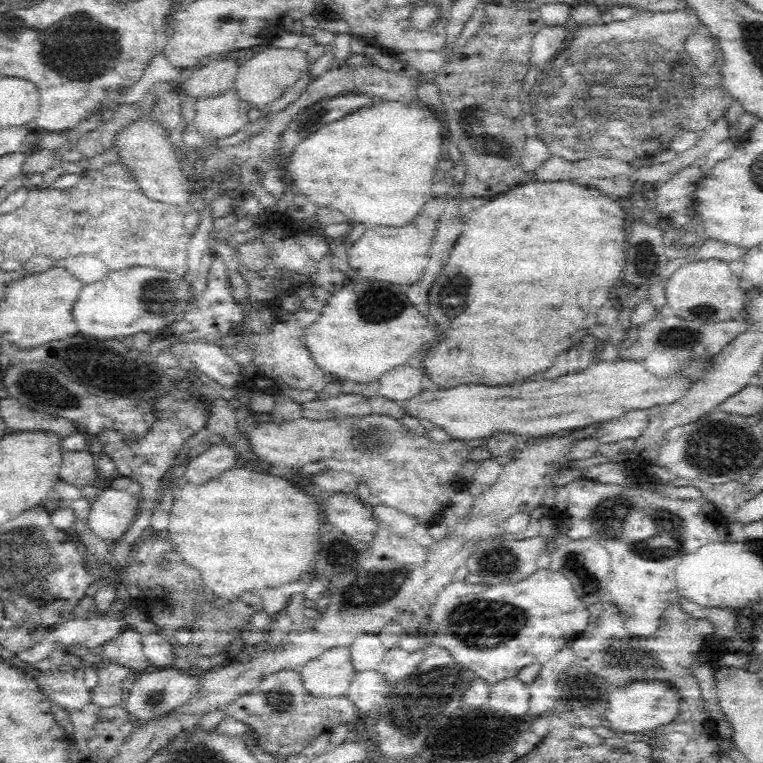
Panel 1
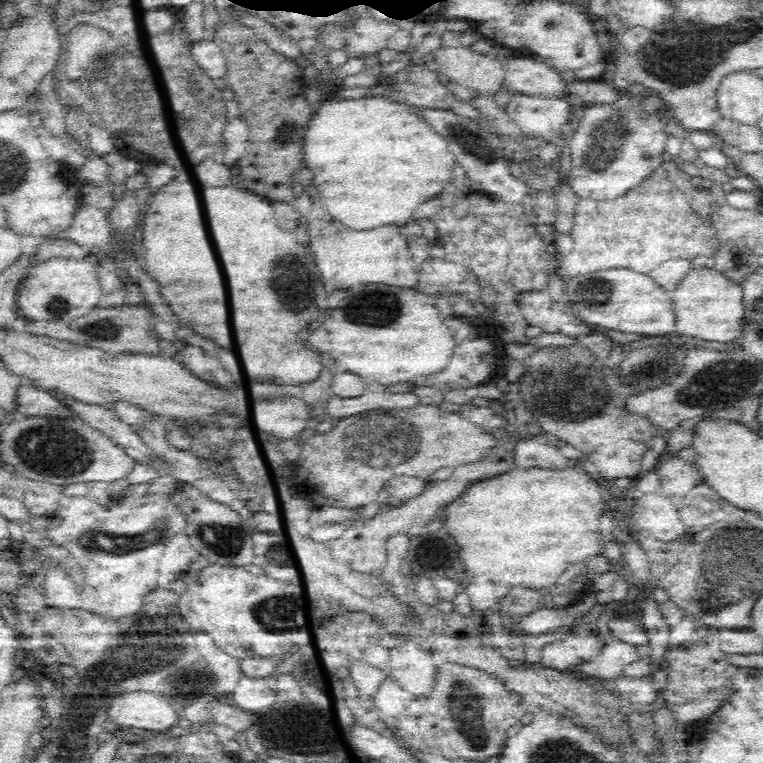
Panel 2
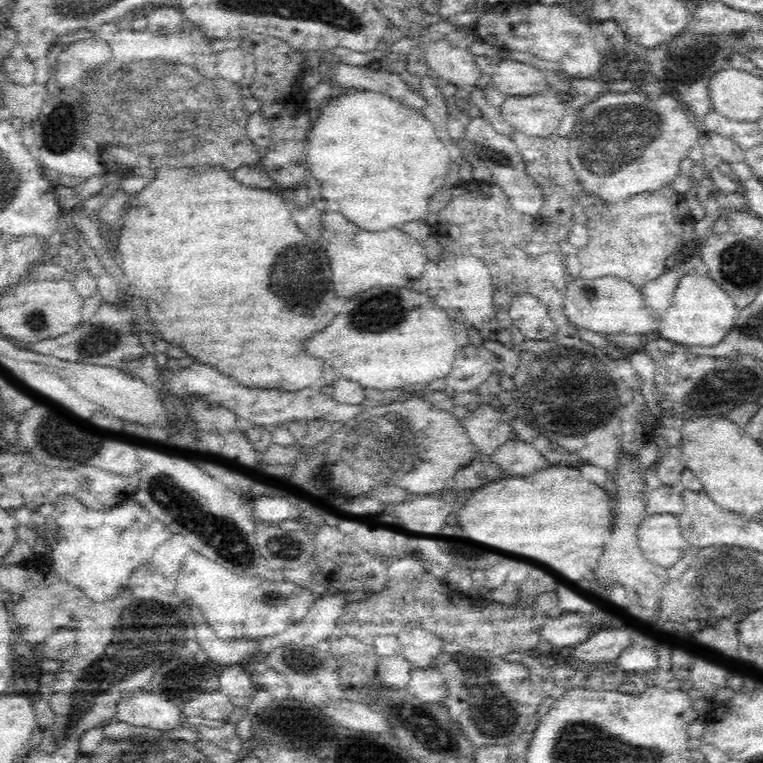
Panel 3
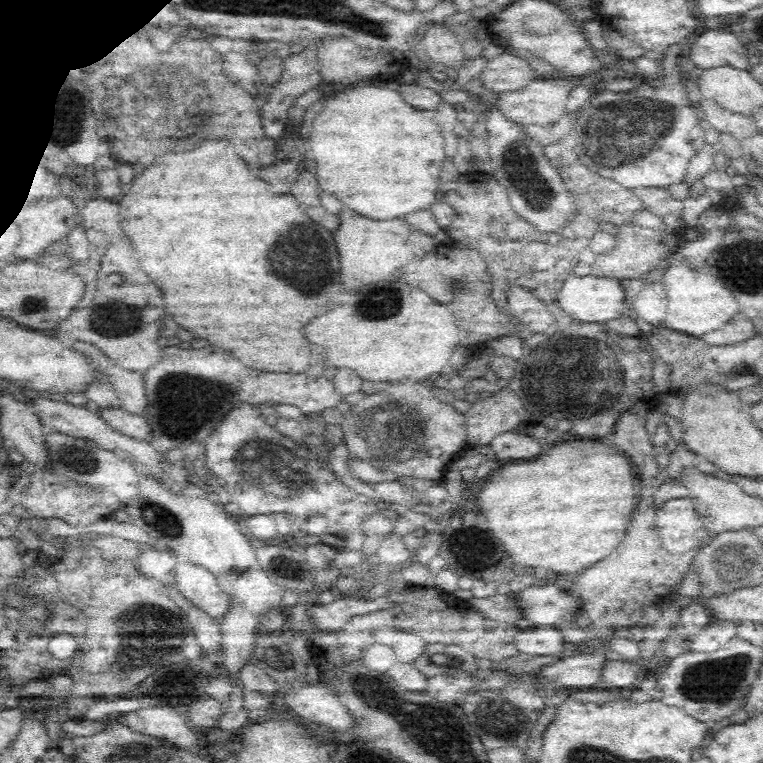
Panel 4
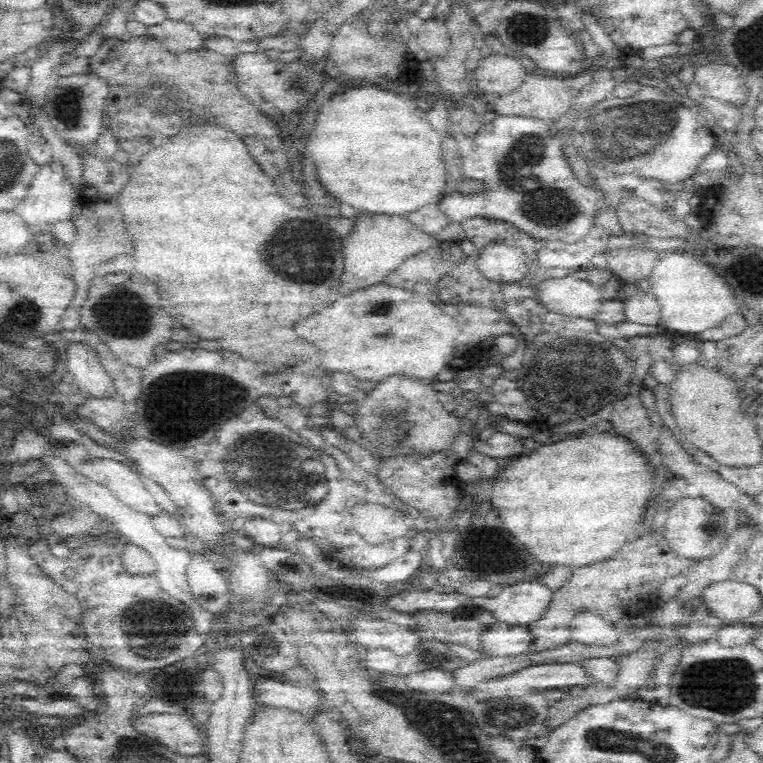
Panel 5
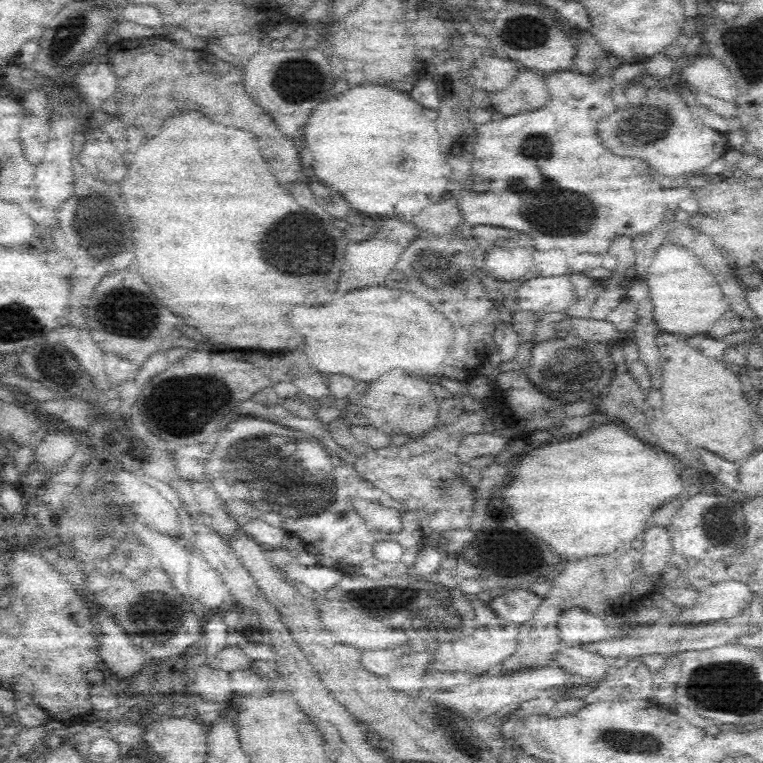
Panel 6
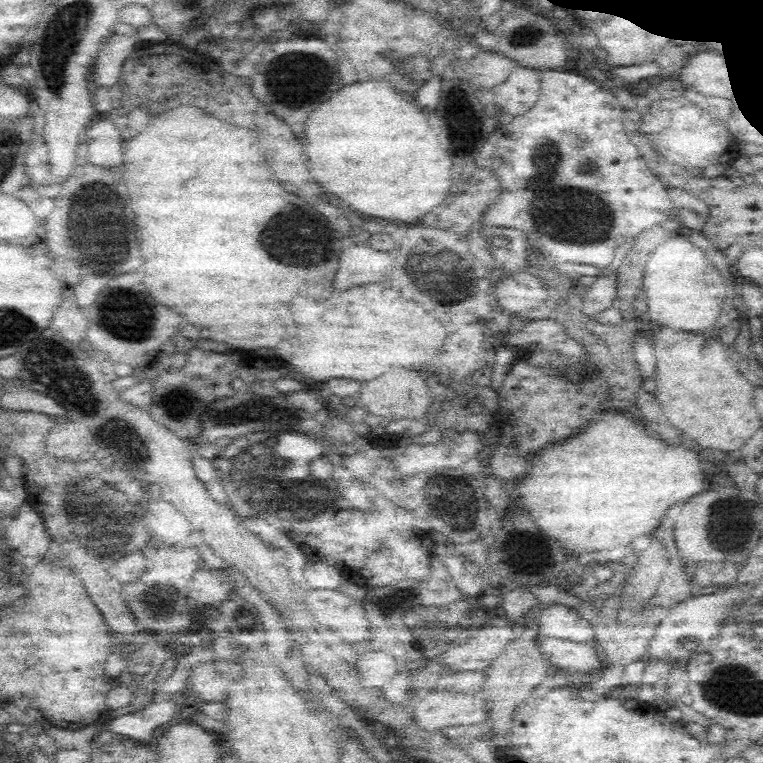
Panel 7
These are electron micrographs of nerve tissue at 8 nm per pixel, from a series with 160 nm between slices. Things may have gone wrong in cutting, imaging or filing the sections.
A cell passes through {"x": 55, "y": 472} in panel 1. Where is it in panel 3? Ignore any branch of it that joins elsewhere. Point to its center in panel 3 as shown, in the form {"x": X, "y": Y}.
{"x": 737, "y": 473}

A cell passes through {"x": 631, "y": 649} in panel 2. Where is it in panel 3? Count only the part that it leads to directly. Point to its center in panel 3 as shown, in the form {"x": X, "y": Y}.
{"x": 600, "y": 647}

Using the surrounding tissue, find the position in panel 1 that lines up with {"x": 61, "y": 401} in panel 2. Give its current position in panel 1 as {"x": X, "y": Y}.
{"x": 706, "y": 403}

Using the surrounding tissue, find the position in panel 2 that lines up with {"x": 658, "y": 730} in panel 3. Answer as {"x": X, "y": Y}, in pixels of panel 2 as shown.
{"x": 643, "y": 749}

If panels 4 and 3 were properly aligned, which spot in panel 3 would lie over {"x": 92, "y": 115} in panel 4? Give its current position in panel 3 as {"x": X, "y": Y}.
{"x": 89, "y": 121}

